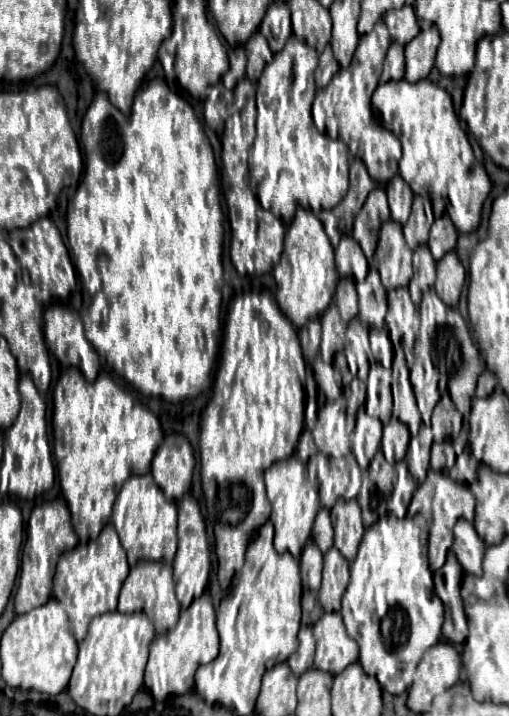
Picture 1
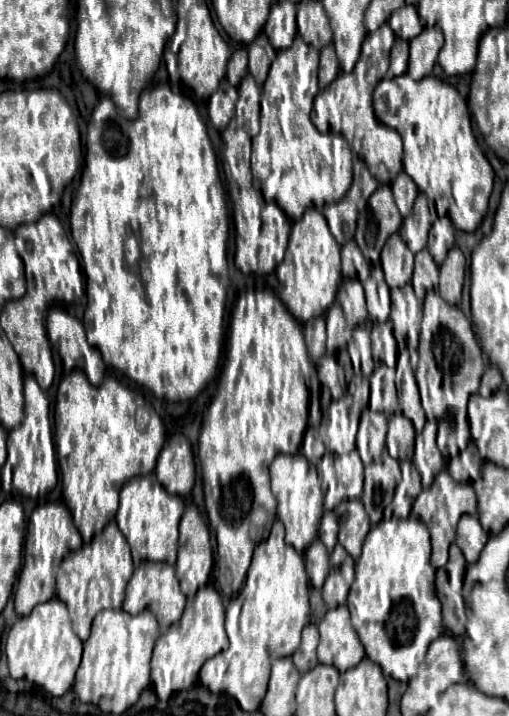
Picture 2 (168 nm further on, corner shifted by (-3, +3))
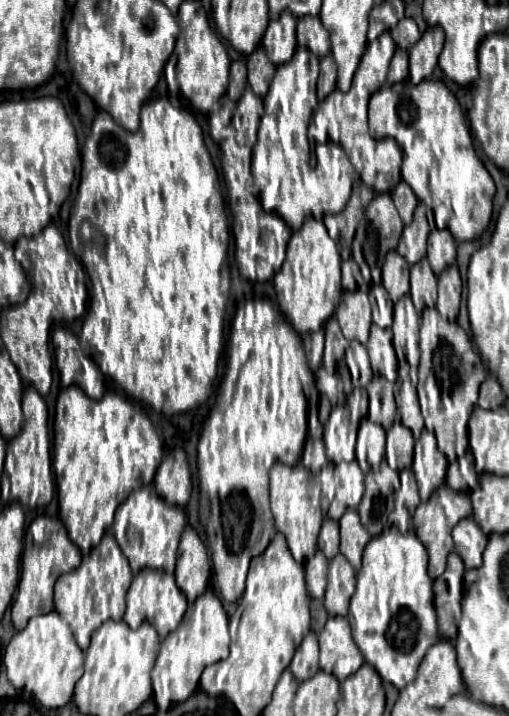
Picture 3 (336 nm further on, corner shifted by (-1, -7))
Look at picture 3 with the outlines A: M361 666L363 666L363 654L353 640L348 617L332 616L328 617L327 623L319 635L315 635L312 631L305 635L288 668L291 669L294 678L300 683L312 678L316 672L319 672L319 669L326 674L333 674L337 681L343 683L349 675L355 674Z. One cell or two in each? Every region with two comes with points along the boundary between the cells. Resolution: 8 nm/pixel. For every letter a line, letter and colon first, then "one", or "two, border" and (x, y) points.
A: two, border (318, 635), (318, 666), (320, 668)

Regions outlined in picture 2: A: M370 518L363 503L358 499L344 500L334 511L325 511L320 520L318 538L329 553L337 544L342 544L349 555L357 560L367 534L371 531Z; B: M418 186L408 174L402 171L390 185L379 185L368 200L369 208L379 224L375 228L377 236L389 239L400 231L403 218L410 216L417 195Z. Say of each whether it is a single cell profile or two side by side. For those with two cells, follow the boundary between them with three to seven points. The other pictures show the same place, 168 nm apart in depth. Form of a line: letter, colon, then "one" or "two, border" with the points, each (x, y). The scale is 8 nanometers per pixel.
A: two, border (334, 510), (337, 519), (338, 543)
B: two, border (390, 185), (394, 204), (403, 217)

